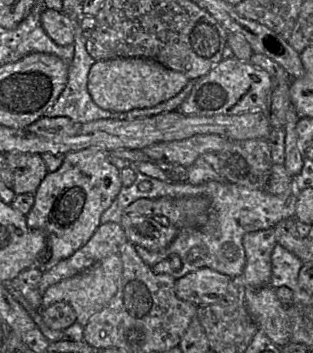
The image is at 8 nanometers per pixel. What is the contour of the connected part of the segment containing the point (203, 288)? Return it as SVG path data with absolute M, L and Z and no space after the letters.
M202 268L178 279L175 285L176 296L196 306L218 302L227 292L231 278L225 274Z

